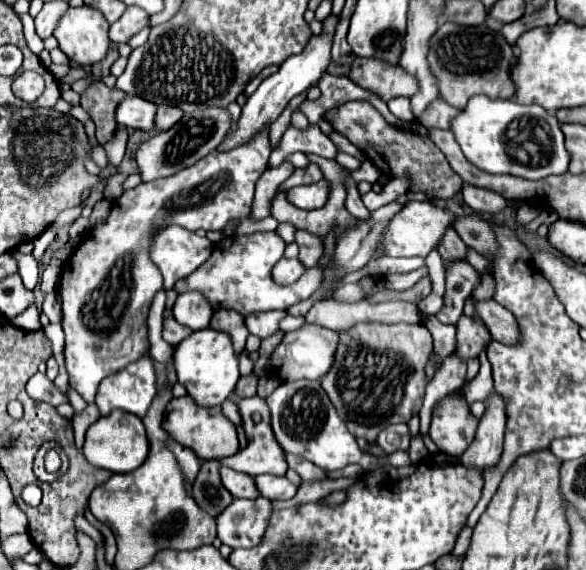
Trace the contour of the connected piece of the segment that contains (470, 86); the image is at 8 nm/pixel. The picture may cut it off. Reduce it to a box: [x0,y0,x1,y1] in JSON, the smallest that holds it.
[428,22,516,110]

